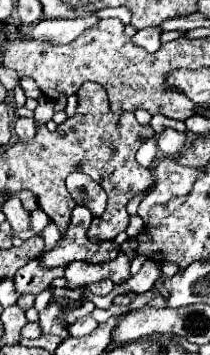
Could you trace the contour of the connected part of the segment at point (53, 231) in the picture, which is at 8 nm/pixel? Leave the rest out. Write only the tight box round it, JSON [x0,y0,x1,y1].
[41,221,61,252]

